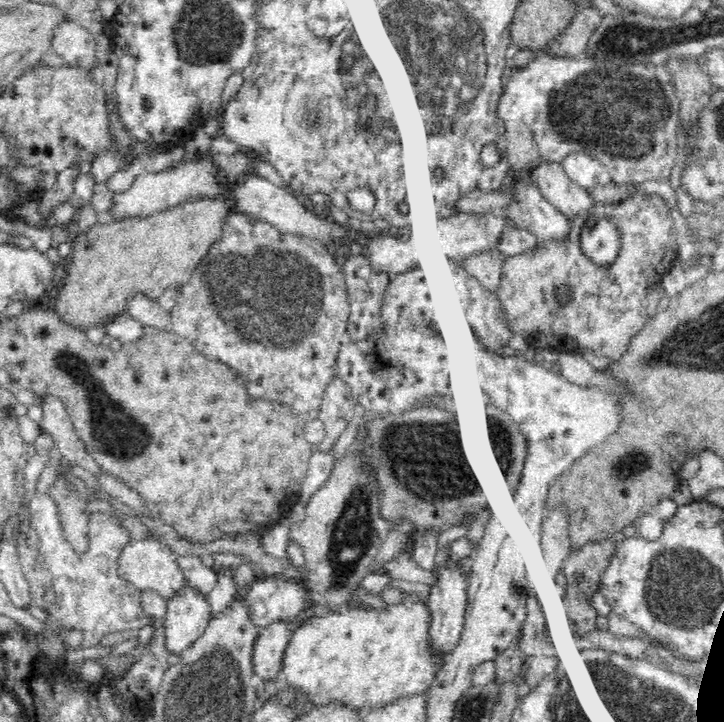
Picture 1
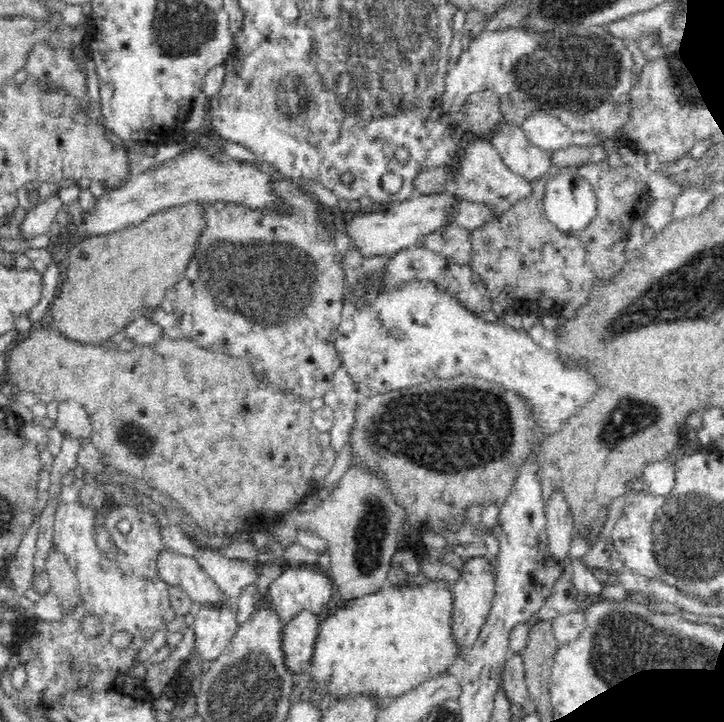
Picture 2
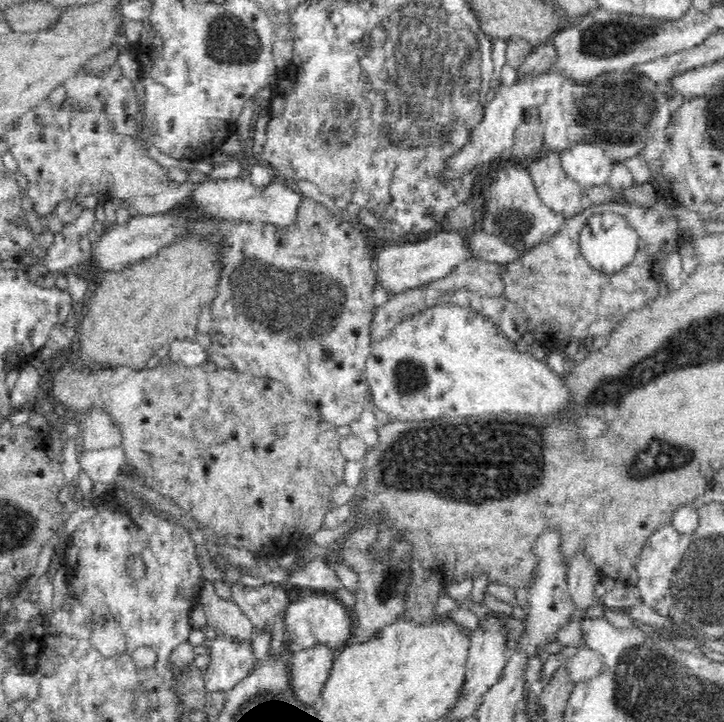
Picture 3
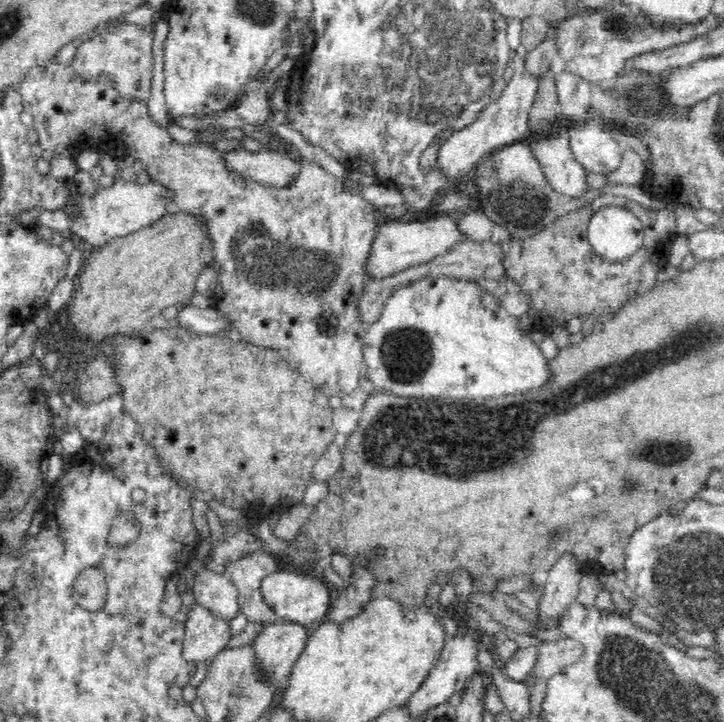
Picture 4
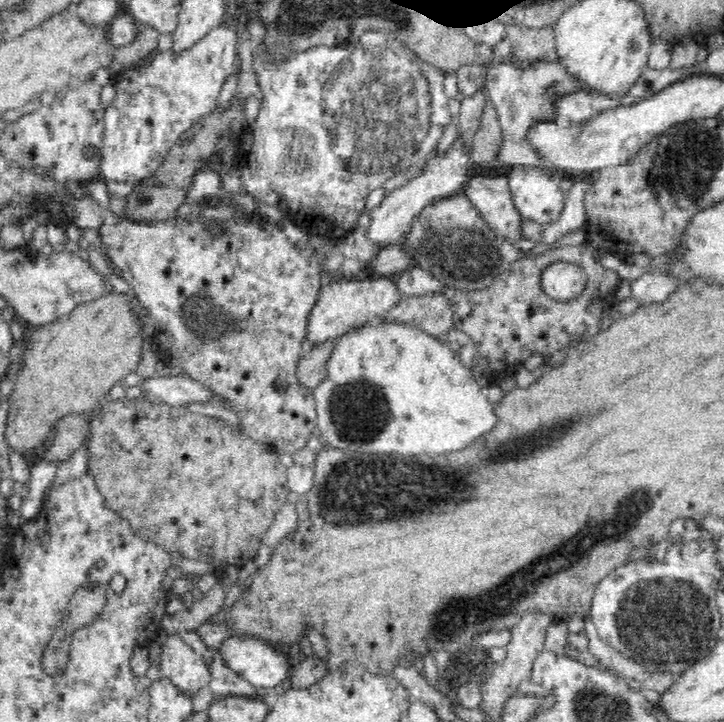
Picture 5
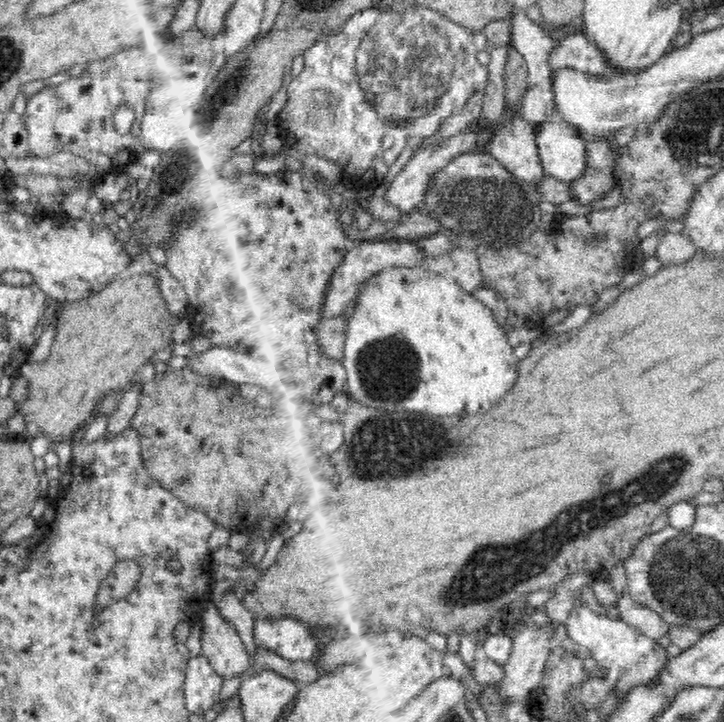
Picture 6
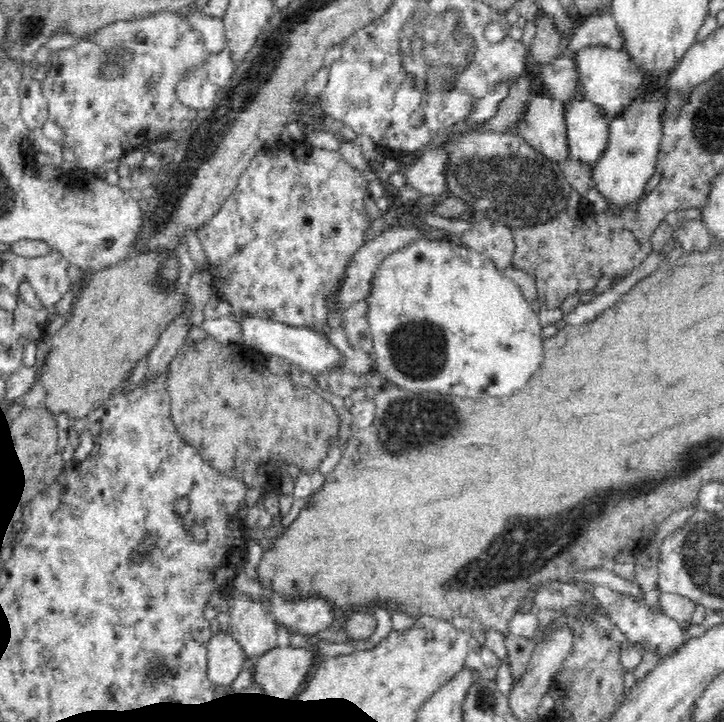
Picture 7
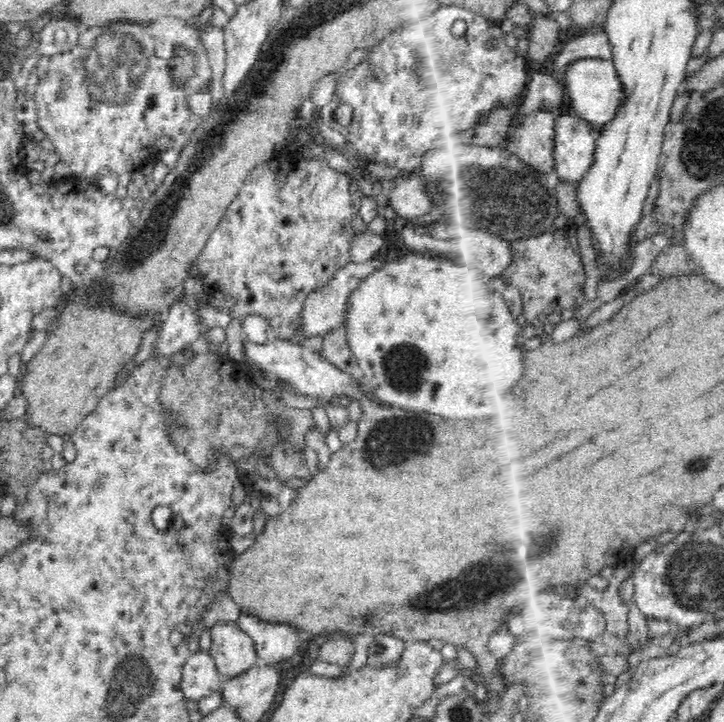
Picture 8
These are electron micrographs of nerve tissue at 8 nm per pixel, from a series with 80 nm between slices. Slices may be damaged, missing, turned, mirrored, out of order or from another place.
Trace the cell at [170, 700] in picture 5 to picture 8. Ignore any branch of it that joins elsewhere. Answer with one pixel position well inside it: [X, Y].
[201, 678]

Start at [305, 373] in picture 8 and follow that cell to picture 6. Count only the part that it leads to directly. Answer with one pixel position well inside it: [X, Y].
[237, 368]

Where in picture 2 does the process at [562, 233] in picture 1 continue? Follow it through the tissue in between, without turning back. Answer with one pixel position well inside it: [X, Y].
[484, 170]

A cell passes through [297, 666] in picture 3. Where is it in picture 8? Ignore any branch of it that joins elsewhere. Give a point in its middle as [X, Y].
[252, 693]

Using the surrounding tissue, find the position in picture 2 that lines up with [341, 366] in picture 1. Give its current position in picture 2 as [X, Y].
[345, 347]

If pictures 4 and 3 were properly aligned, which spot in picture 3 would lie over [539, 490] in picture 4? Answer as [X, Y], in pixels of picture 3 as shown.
[549, 506]

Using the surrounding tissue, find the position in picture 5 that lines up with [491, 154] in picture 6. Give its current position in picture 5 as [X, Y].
[460, 196]

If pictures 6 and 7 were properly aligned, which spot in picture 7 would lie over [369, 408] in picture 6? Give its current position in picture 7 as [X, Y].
[401, 387]

